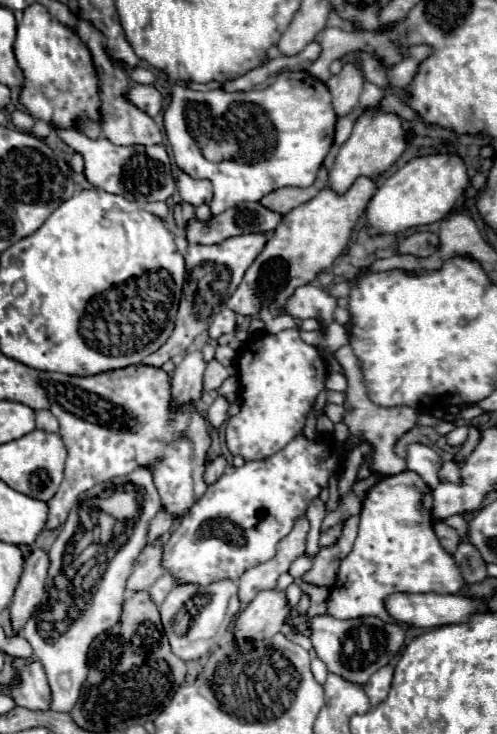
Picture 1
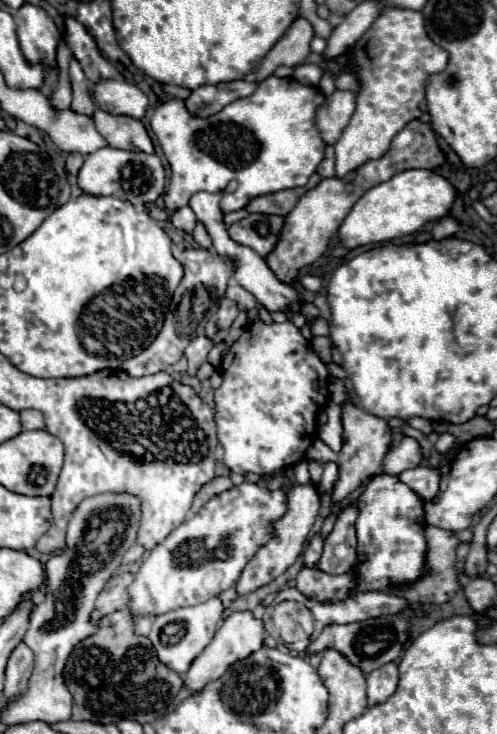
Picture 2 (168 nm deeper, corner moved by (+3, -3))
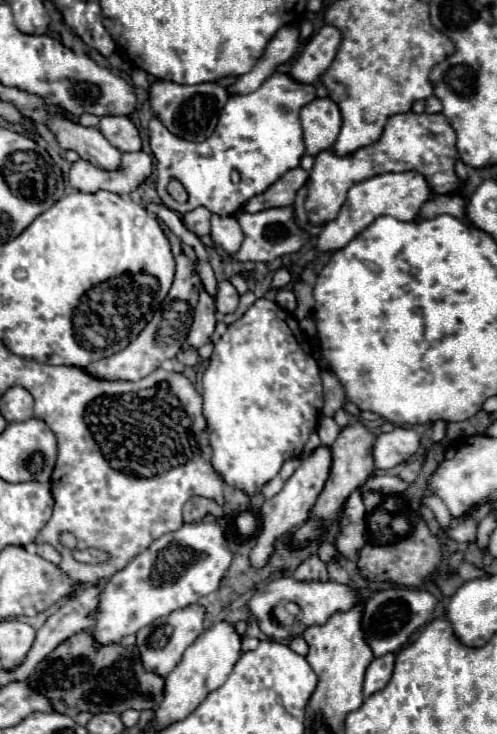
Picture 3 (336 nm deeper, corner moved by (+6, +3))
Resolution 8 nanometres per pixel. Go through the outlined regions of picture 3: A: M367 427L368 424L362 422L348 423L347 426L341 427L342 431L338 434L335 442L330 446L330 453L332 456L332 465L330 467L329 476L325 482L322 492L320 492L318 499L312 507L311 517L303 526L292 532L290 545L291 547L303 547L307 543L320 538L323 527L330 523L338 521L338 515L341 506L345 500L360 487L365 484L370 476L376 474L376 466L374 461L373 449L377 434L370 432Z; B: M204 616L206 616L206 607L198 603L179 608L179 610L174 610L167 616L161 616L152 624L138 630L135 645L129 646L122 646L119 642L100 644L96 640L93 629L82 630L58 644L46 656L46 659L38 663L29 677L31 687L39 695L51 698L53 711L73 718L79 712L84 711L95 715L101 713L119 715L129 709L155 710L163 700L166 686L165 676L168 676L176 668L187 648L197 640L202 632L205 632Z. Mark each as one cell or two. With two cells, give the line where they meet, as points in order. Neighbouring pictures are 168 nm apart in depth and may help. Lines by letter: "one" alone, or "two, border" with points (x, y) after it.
A: one
B: two, border (135, 645), (138, 648), (141, 663), (147, 669), (156, 671), (164, 677)

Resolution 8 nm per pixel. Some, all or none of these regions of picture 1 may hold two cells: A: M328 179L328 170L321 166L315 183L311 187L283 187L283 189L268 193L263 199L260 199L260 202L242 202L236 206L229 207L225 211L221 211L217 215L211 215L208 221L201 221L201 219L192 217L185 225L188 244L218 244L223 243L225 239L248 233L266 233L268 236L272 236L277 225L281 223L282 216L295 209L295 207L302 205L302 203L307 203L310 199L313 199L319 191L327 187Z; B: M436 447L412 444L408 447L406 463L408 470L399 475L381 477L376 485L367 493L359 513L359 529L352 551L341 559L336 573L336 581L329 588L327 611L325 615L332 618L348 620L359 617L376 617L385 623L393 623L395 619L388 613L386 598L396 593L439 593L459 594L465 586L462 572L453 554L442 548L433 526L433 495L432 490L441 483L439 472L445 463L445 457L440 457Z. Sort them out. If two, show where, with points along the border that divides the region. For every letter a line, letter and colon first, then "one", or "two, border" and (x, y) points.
A: two, border (258, 202), (270, 209), (282, 215)
B: two, border (408, 470), (413, 470), (433, 489)

